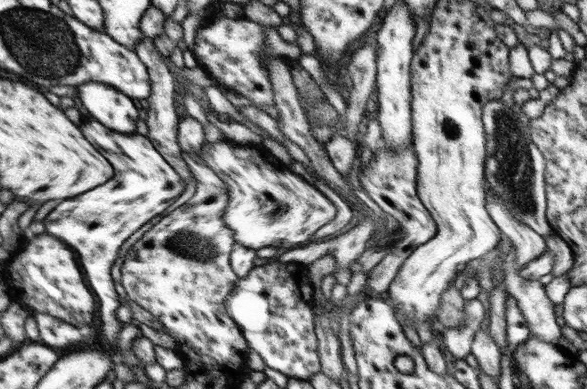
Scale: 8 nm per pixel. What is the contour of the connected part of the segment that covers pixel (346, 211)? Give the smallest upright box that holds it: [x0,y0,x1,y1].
[310,177,355,241]

